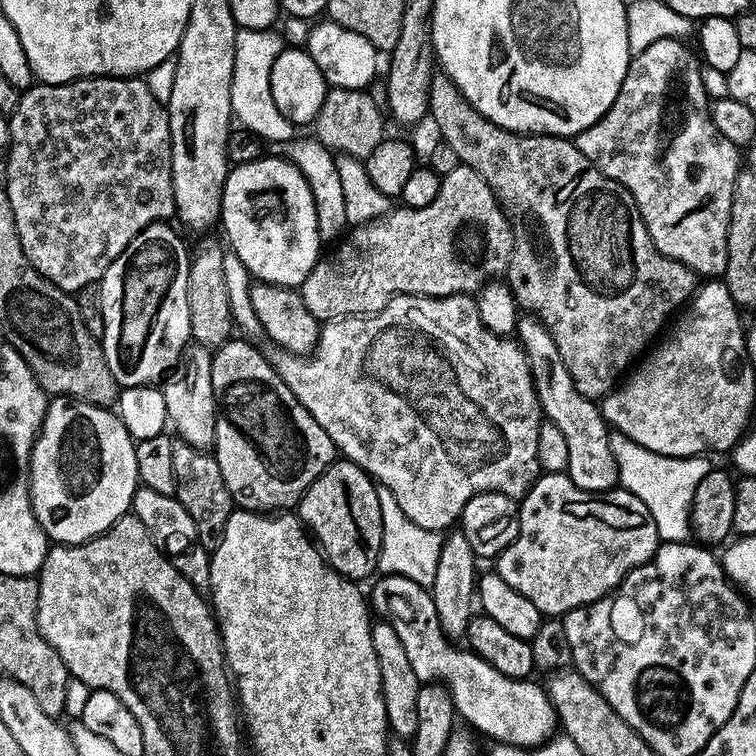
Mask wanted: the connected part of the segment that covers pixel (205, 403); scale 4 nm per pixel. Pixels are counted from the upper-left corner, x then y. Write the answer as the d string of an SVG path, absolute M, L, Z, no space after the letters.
M189 345L176 369L167 377L163 393L171 425L175 426L179 439L201 450L215 445L220 406L215 388L216 366L213 353L203 346Z

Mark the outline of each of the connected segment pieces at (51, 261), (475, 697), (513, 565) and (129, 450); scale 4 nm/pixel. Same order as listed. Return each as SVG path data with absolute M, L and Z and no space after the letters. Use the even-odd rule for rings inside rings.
M94 77L72 81L68 85L37 83L20 97L20 105L8 122L8 185L6 191L10 206L14 206L14 222L18 222L18 238L22 238L22 250L30 258L30 266L38 270L42 278L54 282L64 292L78 293L91 284L99 285L111 264L122 257L123 252L152 224L163 224L177 215L174 192L174 159L171 157L170 118L166 105L154 98L147 79L122 77Z
M386 575L372 586L371 607L383 623L394 626L421 685L443 684L452 695L461 721L489 736L492 742L515 748L539 748L557 735L556 711L547 691L532 680L511 680L506 674L498 674L490 662L448 640L429 589L410 582L410 578Z
M566 474L558 476L541 475L536 485L528 491L528 495L524 497L520 505L520 533L518 538L505 552L495 561L495 571L500 573L500 577L510 586L514 586L514 590L518 590L518 594L522 594L525 598L530 598L530 602L534 602L534 606L538 606L538 610L546 618L563 618L569 612L578 610L579 608L588 608L593 604L597 604L602 598L613 595L620 583L625 580L634 570L638 570L642 566L646 566L646 562L650 562L656 556L656 552L660 549L662 541L658 534L658 522L654 522L654 514L650 514L650 510L646 510L646 502L642 502L642 498L634 498L634 494L623 490L613 490L610 492L583 492L581 488L576 488L574 482Z
M56 398L48 405L48 416L44 425L40 428L40 436L36 439L36 445L32 451L32 505L34 514L42 526L42 530L48 535L49 541L56 546L69 544L85 544L102 534L106 534L124 516L132 512L132 503L136 497L137 488L141 487L138 474L138 454L136 453L137 441L129 434L119 415L107 408L99 408L93 404L83 404L81 400Z

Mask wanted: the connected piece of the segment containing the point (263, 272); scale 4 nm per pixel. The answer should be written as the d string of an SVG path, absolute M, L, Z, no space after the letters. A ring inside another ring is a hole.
M262 158L253 164L233 167L225 182L222 228L228 231L228 240L238 259L250 275L262 284L283 288L303 289L306 278L322 259L322 243L319 236L318 215L310 184L299 169L285 158Z

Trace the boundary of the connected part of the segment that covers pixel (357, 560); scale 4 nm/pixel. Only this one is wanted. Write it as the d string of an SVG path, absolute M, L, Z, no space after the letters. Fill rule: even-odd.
M341 459L327 468L322 478L318 478L318 482L314 482L301 498L298 519L314 537L329 568L339 576L353 582L365 582L377 575L384 537L380 488L357 464Z

